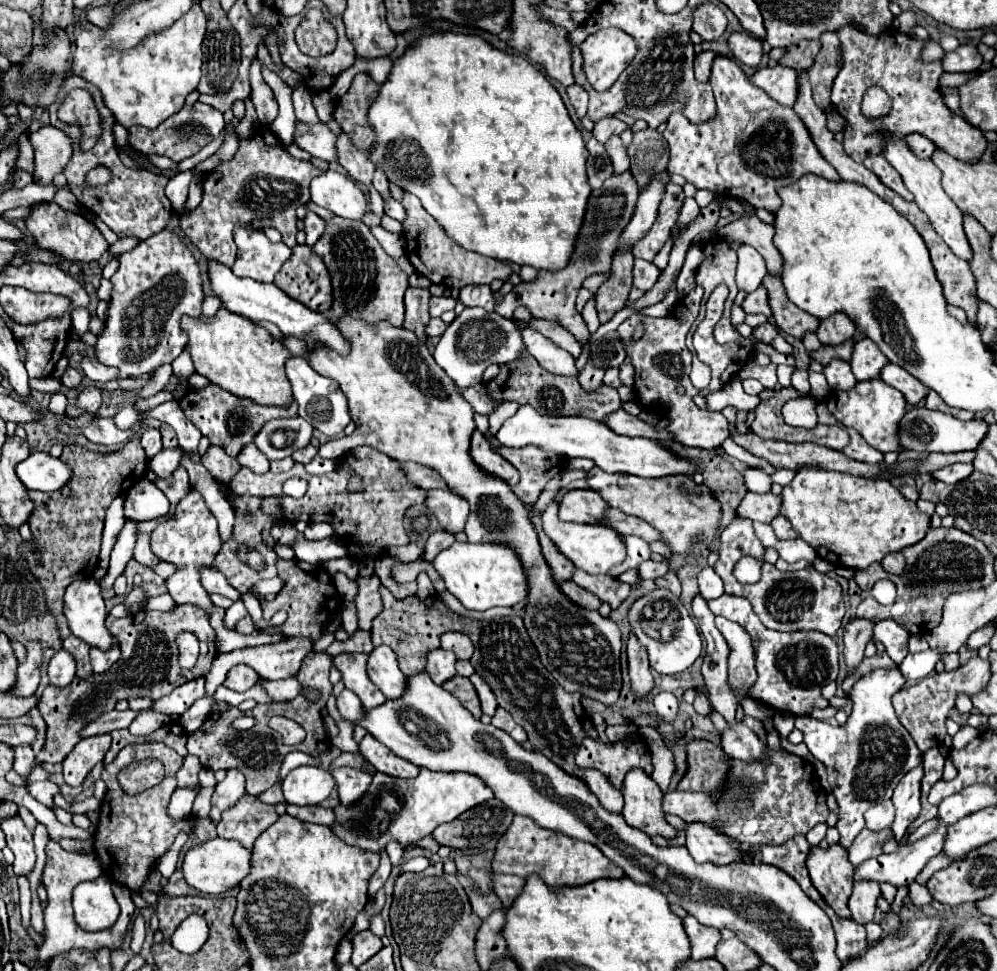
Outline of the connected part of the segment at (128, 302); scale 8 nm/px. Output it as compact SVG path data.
M161 230L159 234L153 234L151 238L139 242L133 250L121 254L119 262L121 266L111 278L113 290L109 300L109 314L105 320L105 330L95 344L95 354L101 364L117 368L117 378L121 380L151 374L155 368L173 362L183 352L183 348L187 346L187 334L181 330L181 316L199 318L203 314L201 304L205 300L205 294L197 260L193 258L185 240L171 230Z

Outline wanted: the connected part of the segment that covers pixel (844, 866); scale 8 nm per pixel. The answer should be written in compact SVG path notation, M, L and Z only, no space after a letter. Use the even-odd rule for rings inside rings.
M835 844L827 850L819 846L809 852L809 874L813 886L819 890L823 900L835 910L841 918L851 918L847 900L853 888L853 872L855 868L847 860L847 852L843 846Z

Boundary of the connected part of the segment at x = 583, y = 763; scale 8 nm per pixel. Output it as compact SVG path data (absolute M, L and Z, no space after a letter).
M639 732L615 744L605 744L603 740L595 738L583 738L575 756L575 764L581 768L599 770L619 792L629 770L641 768L645 774L653 772L649 744Z

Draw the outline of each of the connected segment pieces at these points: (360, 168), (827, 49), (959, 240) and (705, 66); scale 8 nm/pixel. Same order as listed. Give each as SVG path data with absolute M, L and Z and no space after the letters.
M345 132L337 136L335 148L337 148L337 162L347 170L347 174L353 180L361 182L363 186L371 186L375 166L369 160L369 150L359 150Z
M835 32L823 34L821 52L817 54L817 62L809 68L809 82L813 90L813 100L819 108L827 110L831 106L831 88L835 74L841 70L841 42Z
M889 140L887 148L883 152L883 156L889 160L889 164L901 174L905 186L915 194L915 204L927 214L929 222L933 224L935 232L945 240L945 244L953 250L955 256L959 256L961 260L971 260L973 258L973 250L967 242L967 236L963 232L963 214L957 210L955 202L945 194L943 186L941 186L941 170L933 164L933 160L919 160L907 146L905 140Z
M703 50L701 54L695 56L695 80L697 82L707 82L709 80L709 70L715 54L711 50Z

